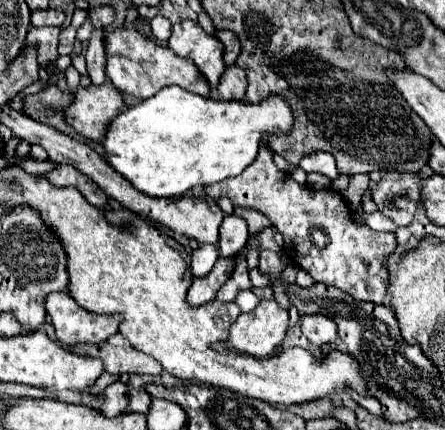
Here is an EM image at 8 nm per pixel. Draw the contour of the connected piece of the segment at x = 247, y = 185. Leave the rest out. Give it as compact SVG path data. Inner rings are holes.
M260 147L256 161L244 173L206 187L206 193L214 199L226 195L236 207L264 213L284 237L284 253L300 269L308 271L315 282L334 285L350 293L356 301L382 304L388 293L386 261L396 249L396 235L356 227L341 194L332 189L316 191L306 185L296 185L288 173L272 163L272 151L268 147ZM324 241L329 241L325 248Z

